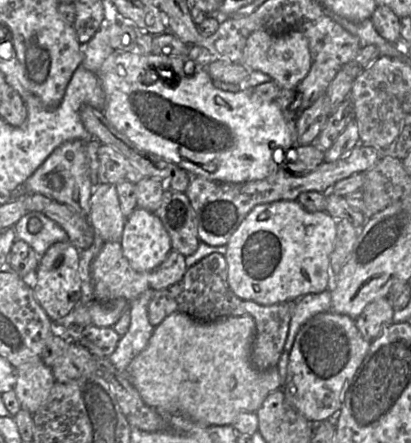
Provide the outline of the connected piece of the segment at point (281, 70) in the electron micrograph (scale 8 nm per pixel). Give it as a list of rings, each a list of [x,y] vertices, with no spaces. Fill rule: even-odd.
[[[263,30],[254,31],[247,39],[242,64],[250,71],[269,75],[281,89],[296,88],[306,77],[312,64],[308,39],[297,30],[278,35]]]

